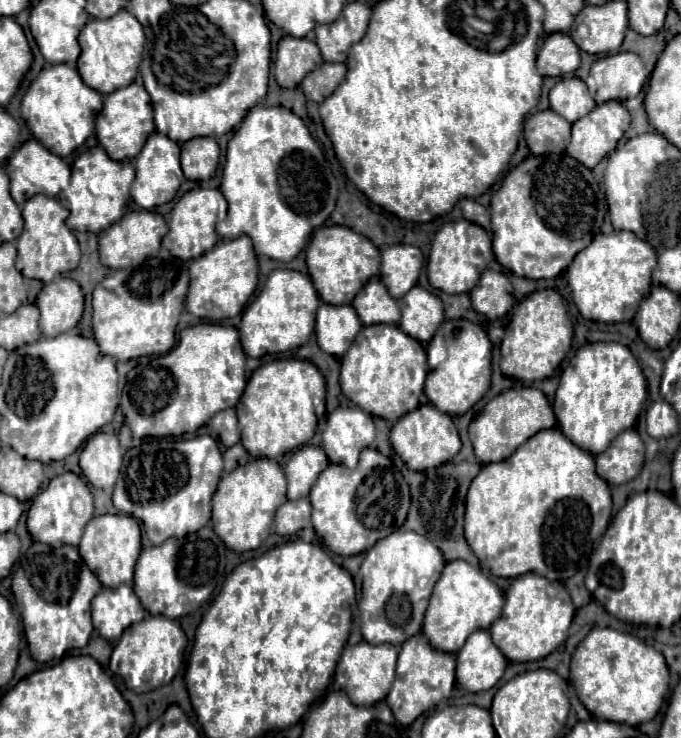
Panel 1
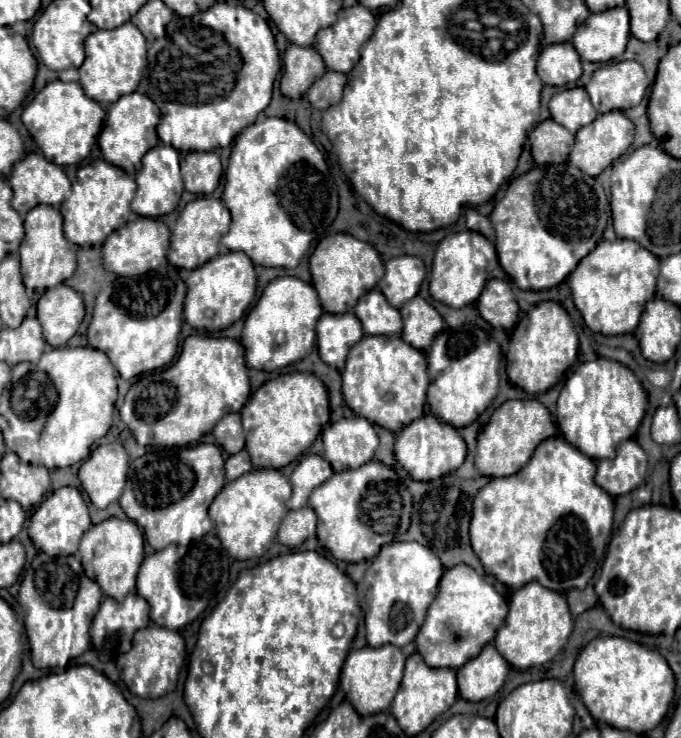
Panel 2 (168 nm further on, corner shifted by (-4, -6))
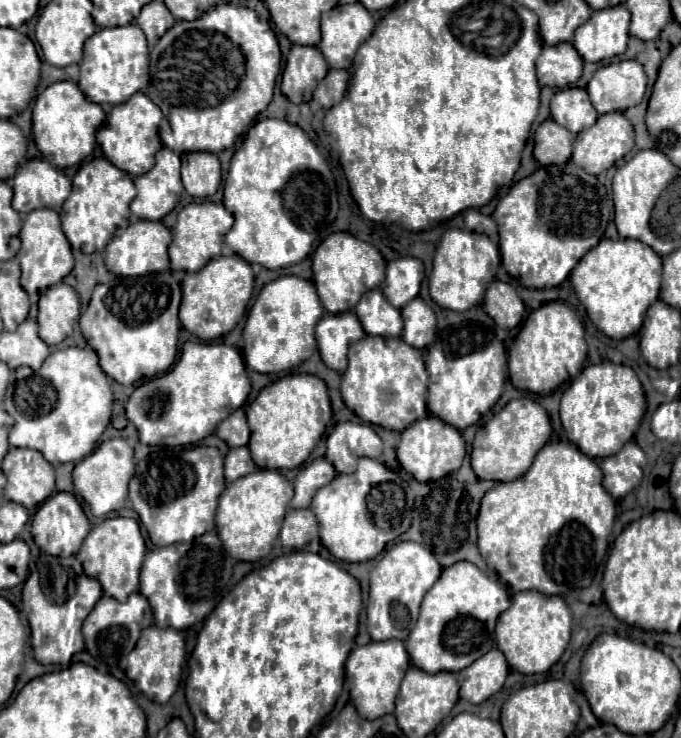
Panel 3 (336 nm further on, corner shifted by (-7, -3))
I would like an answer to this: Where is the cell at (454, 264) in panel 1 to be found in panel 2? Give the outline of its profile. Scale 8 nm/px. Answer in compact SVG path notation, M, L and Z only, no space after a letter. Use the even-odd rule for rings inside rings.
M462 231L444 237L434 253L432 275L430 275L430 295L450 307L464 307L478 299L480 291L484 289L490 269L494 263L499 263L494 245L480 233Z

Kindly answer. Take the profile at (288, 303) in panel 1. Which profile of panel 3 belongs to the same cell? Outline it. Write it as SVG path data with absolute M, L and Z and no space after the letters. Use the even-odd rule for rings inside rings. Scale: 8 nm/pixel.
M281 276L263 286L247 314L243 328L243 358L249 370L277 374L309 360L315 350L315 324L323 316L323 306L313 282L299 276Z

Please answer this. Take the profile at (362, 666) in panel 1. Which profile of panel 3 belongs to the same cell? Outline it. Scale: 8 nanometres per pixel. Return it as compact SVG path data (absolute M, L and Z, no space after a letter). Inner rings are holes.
M401 640L369 642L365 646L355 646L345 664L344 687L349 691L350 701L355 704L359 716L363 716L365 720L375 720L379 716L391 714L395 710L395 698L407 670L409 654Z

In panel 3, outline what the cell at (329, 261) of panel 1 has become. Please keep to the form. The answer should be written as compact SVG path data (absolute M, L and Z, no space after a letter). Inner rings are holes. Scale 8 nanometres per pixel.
M347 232L329 234L313 254L313 284L327 312L351 312L363 292L379 288L385 276L385 260L381 252Z

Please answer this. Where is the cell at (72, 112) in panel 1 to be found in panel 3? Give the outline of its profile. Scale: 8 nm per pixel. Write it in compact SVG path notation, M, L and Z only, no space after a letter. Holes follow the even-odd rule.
M55 82L47 86L33 106L33 136L43 158L57 166L69 168L83 162L95 148L95 132L103 124L105 112L99 104L87 102L75 82Z

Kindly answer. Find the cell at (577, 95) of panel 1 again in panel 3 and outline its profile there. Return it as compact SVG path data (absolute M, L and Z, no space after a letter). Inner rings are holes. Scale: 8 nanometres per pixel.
M583 88L557 90L551 100L551 118L573 134L595 124L597 116L599 114Z

